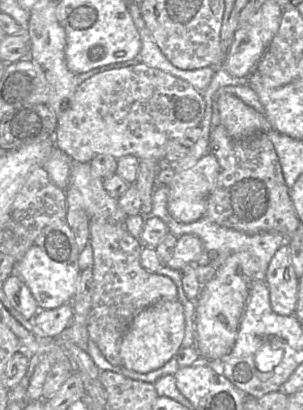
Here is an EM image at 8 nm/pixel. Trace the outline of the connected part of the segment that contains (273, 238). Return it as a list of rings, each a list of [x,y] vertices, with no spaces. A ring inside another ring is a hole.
[[[169,186],[156,187],[152,194],[151,216],[160,218],[168,227],[169,233],[180,237],[184,234],[198,236],[203,242],[205,250],[215,249],[219,254],[232,255],[240,265],[242,272],[249,278],[263,278],[266,269],[276,251],[286,243],[285,238],[278,232],[260,232],[247,234],[241,231],[220,226],[203,216],[191,223],[182,223],[175,220],[168,210]]]

